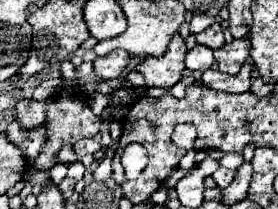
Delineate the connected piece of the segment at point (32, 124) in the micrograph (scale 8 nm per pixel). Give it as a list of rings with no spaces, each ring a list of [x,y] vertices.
[[[18,100],[16,102],[16,120],[22,130],[34,130],[46,120],[46,102],[36,100]]]

